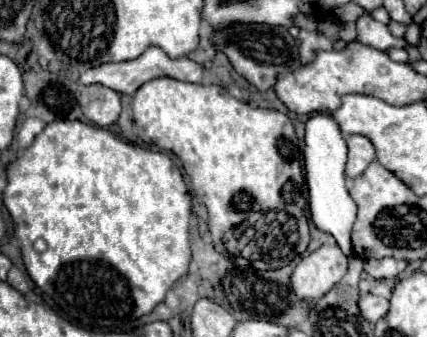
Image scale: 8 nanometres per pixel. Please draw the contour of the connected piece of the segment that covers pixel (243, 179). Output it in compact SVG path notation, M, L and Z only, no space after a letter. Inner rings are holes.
M157 77L141 85L135 93L133 119L143 131L143 141L153 143L159 149L169 149L181 159L183 169L191 179L190 189L193 187L190 190L193 211L196 207L207 207L209 231L215 249L221 255L227 255L227 259L237 265L245 259L247 267L279 269L305 253L309 245L309 225L305 217L307 187L303 175L303 153L299 149L293 123L285 113L237 101L221 85L201 85Z

